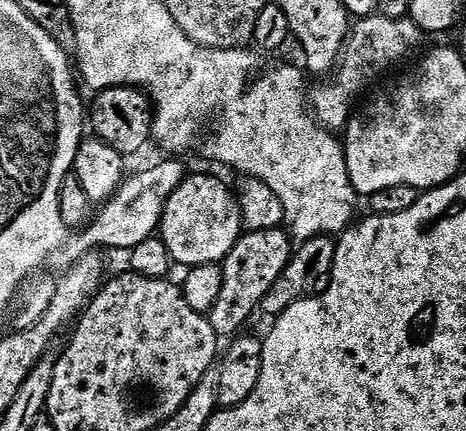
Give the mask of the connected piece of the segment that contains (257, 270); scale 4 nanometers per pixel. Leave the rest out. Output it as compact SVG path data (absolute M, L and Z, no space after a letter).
M285 228L255 229L243 232L232 247L226 260L221 262L222 290L220 299L216 299L208 316L219 338L230 339L239 332L238 329L261 306L264 295L268 295L268 287L276 283L280 271L292 256L292 241Z

